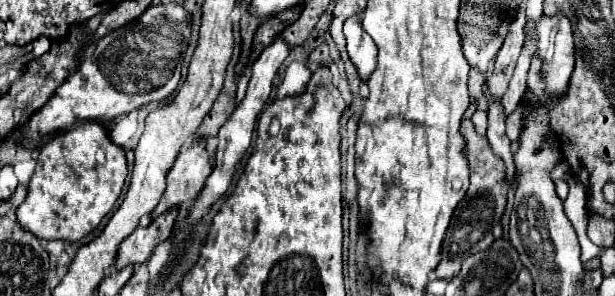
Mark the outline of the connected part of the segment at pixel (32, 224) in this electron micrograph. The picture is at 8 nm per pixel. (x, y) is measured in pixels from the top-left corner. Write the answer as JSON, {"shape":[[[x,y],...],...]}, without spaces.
{"shape":[[[80,122],[46,140],[30,178],[28,196],[18,208],[18,222],[40,240],[76,242],[88,236],[114,208],[128,176],[124,150],[116,146],[102,124]]]}

